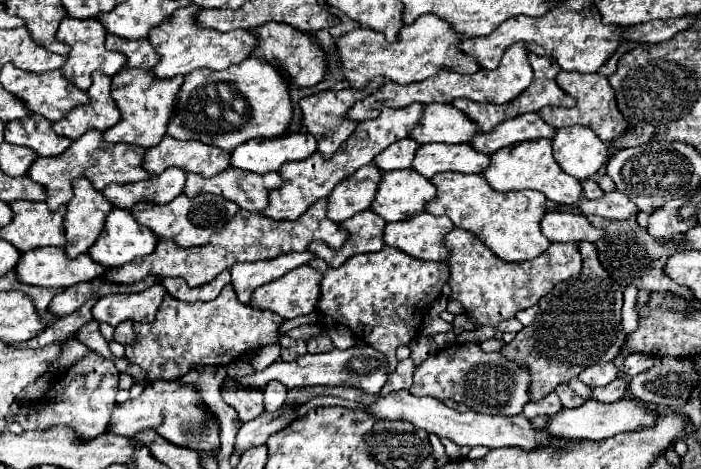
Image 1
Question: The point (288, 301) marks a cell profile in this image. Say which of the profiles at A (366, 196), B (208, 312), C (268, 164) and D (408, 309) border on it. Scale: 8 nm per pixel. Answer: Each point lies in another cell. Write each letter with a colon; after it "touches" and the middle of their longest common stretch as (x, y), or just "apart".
A: apart
B: touches (266, 310)
C: apart
D: touches (320, 283)

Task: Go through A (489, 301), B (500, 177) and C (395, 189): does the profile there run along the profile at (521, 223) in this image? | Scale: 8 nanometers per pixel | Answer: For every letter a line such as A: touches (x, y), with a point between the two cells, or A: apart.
A: touches (494, 253)
B: touches (513, 190)
C: touches (433, 196)

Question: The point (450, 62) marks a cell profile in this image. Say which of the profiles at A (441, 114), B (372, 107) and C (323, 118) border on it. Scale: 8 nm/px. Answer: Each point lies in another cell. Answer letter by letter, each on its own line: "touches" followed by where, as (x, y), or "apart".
A: apart
B: touches (431, 76)
C: touches (367, 81)

